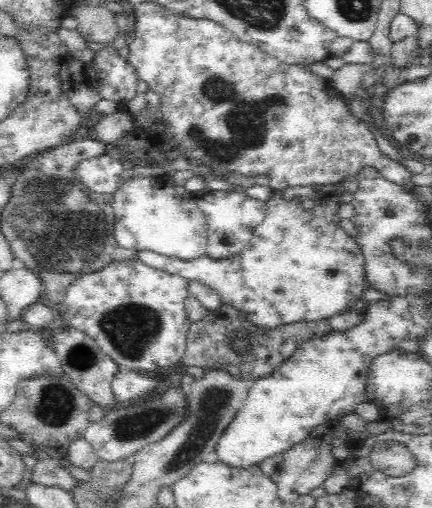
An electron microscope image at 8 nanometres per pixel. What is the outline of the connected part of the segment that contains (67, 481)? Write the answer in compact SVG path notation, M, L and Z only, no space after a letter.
M37 448L37 450L40 459L32 469L30 483L46 487L61 487L66 491L71 491L75 481L73 476L64 470L57 460L51 459L43 448Z

